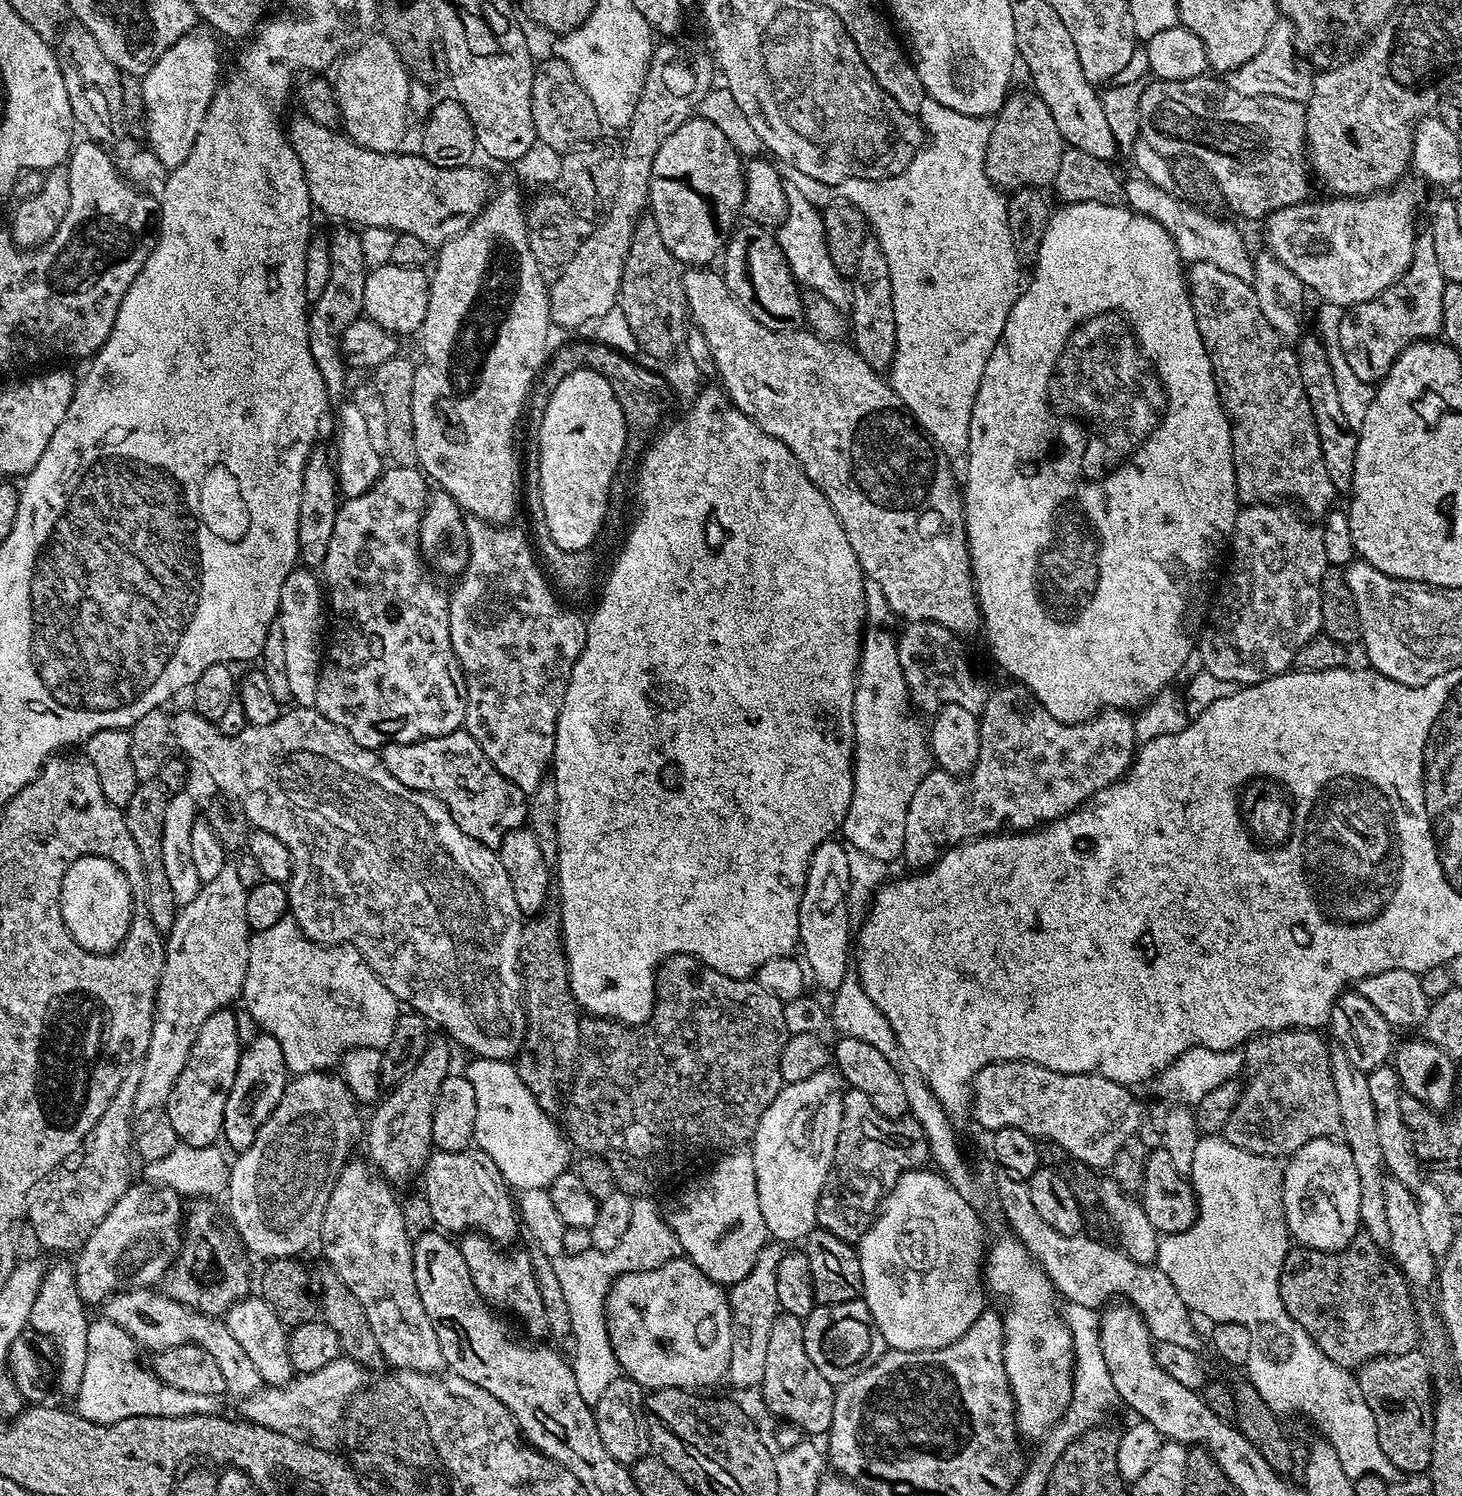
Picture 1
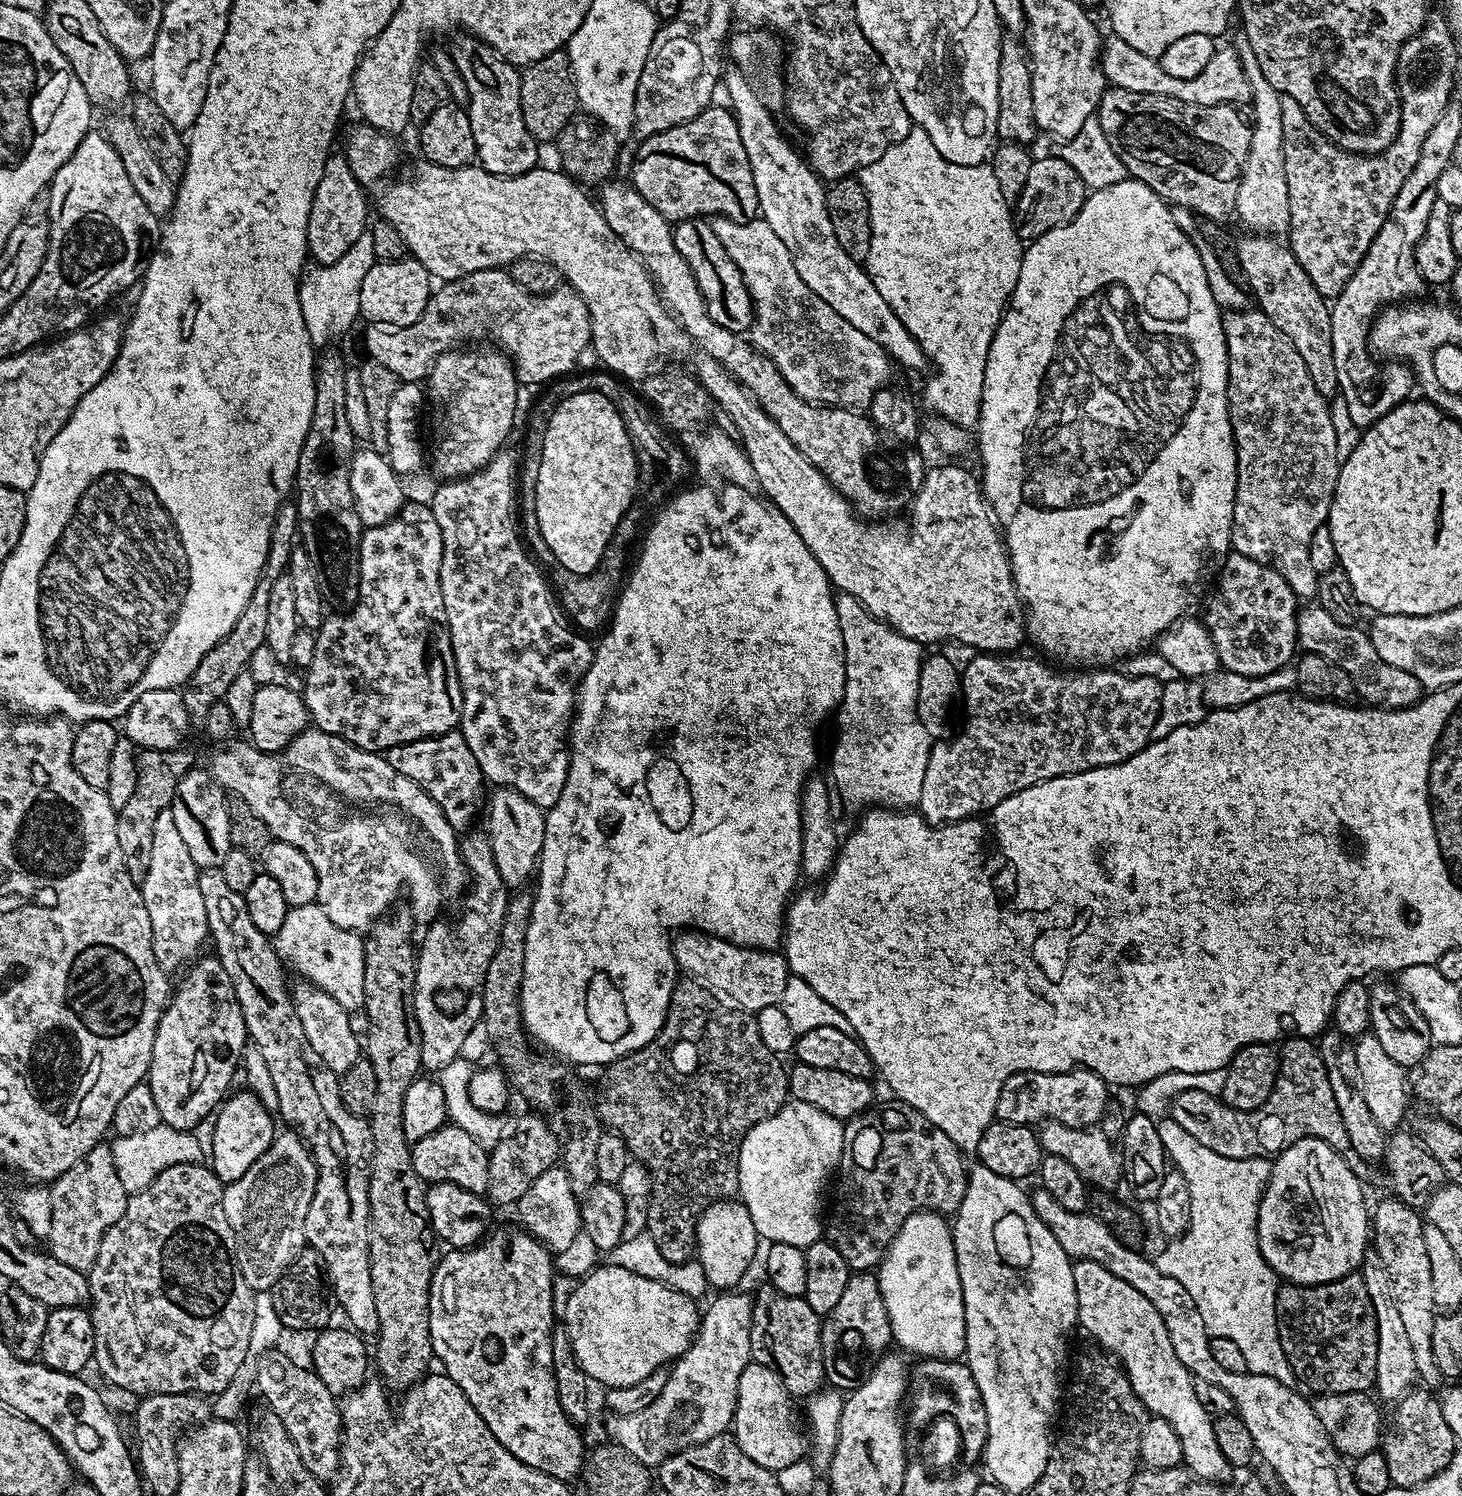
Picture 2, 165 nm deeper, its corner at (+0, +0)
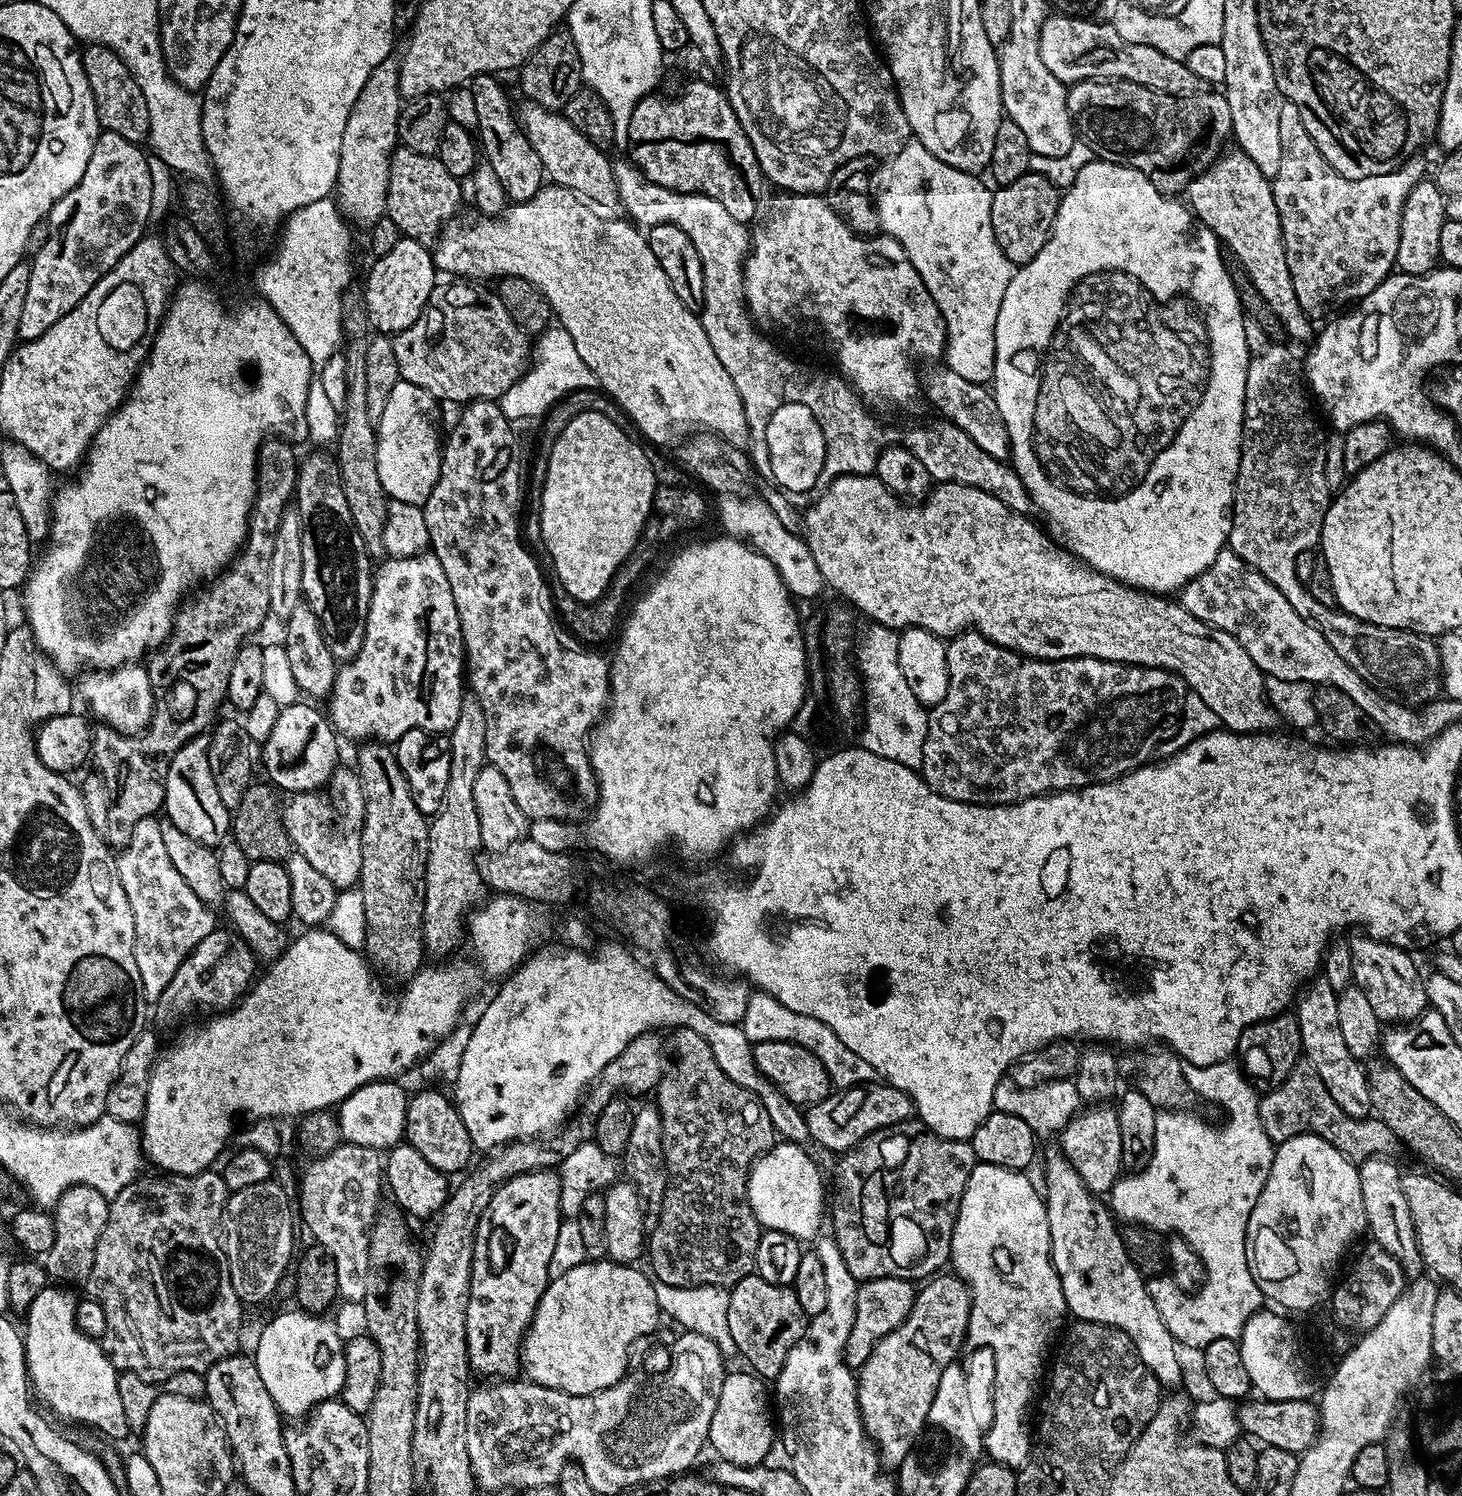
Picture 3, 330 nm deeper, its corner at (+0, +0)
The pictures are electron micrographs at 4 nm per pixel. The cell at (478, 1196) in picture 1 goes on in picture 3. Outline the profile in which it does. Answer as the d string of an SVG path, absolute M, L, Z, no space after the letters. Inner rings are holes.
M432 1088L426 1089L425 1092L413 1091L409 1095L404 1135L407 1143L412 1144L414 1150L418 1150L418 1154L422 1154L426 1162L430 1162L430 1166L442 1173L463 1173L473 1163L474 1149L470 1134L466 1130L466 1122L462 1122L455 1103Z

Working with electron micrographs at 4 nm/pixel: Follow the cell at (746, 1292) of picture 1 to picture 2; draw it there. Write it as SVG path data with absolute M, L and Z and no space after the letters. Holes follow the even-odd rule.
M728 1290L707 1309L703 1309L700 1327L696 1329L696 1338L686 1349L680 1359L671 1365L666 1386L662 1386L662 1394L650 1402L642 1410L632 1415L609 1415L608 1432L611 1443L626 1450L638 1462L649 1466L658 1466L667 1456L693 1448L695 1444L704 1444L710 1438L723 1436L733 1427L733 1416L736 1408L736 1391L738 1382L749 1361L752 1360L750 1350L750 1322L752 1321L751 1295L741 1290Z

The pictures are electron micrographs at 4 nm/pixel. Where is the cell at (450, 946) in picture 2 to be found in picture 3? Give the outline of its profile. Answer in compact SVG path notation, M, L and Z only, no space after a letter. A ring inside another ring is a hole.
M465 695L458 722L454 722L448 741L450 782L446 782L446 798L440 811L431 817L428 825L423 942L425 951L431 957L436 956L434 958L444 958L463 941L466 917L486 896L478 863L482 826L478 826L478 806L474 806L474 778L478 778L478 770L486 763L486 714L476 696Z

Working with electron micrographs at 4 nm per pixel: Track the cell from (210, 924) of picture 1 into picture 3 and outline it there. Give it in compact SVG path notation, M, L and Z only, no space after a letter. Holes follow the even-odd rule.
M156 816L142 818L134 826L128 845L119 849L116 856L118 878L134 914L134 962L138 962L144 999L148 1002L159 1001L162 990L170 986L170 978L174 978L190 950L218 924L212 917L213 909L201 902L198 894L186 886L186 878L174 870L174 862L170 862L170 854L166 854L162 842L160 826Z

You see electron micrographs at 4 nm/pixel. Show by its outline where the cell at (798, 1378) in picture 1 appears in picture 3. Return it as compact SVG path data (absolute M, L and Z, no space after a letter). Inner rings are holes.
M755 1274L742 1278L737 1284L732 1285L728 1297L730 1298L730 1338L734 1338L734 1349L744 1355L744 1360L749 1369L765 1381L775 1381L776 1376L782 1370L786 1362L786 1356L790 1350L804 1336L804 1330L808 1326L809 1317L805 1316L802 1306L798 1306L798 1298L791 1287L766 1282L761 1276Z

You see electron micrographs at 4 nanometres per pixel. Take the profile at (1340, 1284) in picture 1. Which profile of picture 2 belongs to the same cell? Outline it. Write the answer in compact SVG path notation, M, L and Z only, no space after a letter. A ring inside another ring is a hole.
M1359 1274L1343 1276L1325 1284L1301 1286L1281 1283L1278 1288L1276 1325L1280 1331L1282 1350L1293 1368L1293 1374L1301 1385L1304 1383L1309 1388L1309 1393L1318 1392L1317 1394L1333 1396L1348 1395L1351 1392L1367 1393L1375 1385L1378 1366L1378 1322L1370 1290L1366 1290L1366 1282Z

